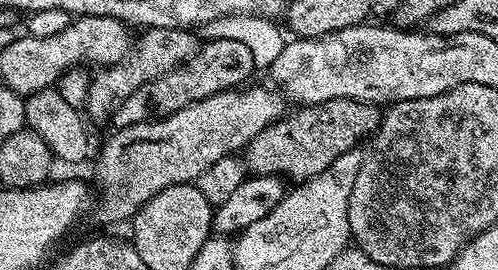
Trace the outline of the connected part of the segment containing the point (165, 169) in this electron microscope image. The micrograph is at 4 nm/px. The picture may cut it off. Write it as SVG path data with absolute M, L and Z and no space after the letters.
M251 86L222 90L205 100L197 100L181 112L173 112L164 118L155 118L151 122L142 122L132 126L118 127L100 145L97 157L94 159L95 178L99 181L97 186L97 201L93 206L93 215L99 222L123 222L135 217L135 213L141 209L157 192L169 188L173 184L185 184L186 182L198 183L201 172L205 168L217 164L217 160L229 158L246 151L250 144L265 128L269 128L272 122L284 117L285 99L282 94L274 89L266 90L263 86Z

